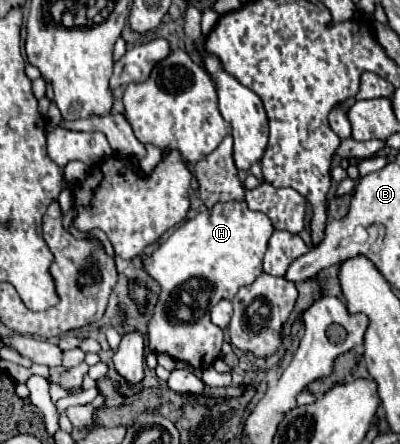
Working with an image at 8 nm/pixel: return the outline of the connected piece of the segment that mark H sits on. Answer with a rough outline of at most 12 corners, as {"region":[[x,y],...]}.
{"region":[[245,201],[187,219],[143,271],[153,353],[221,355],[209,311],[263,271],[271,219]]}

